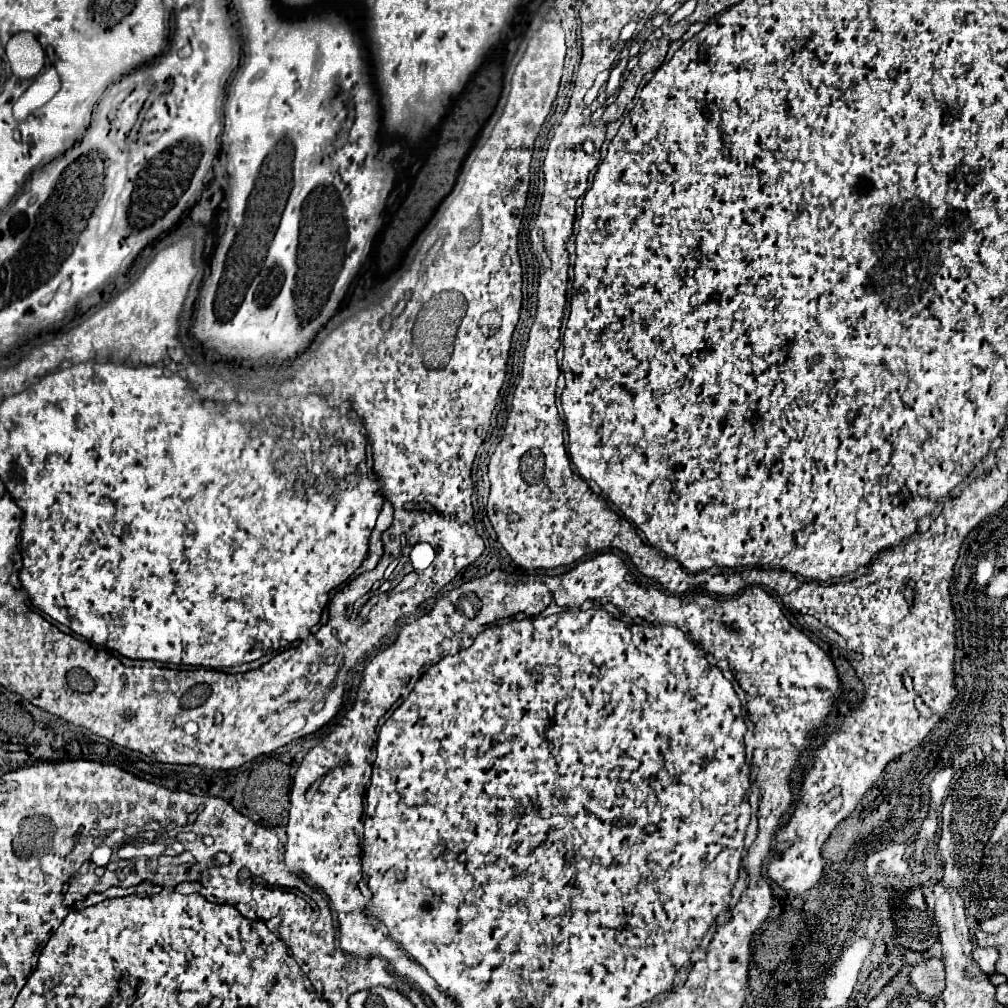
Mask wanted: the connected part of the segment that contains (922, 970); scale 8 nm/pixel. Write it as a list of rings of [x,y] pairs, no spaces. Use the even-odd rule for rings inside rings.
[[[931,958],[927,962],[921,962],[913,966],[911,970],[911,980],[915,982],[919,994],[931,996],[929,1000],[935,1002],[937,996],[945,988],[945,970],[943,970],[943,960],[941,958]]]

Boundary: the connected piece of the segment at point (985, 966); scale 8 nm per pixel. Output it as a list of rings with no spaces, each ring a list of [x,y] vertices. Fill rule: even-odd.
[[[975,946],[973,948],[973,958],[975,962],[979,964],[979,968],[987,974],[995,974],[995,964],[997,964],[997,958],[999,958],[999,952],[997,948],[983,948],[983,946]]]

